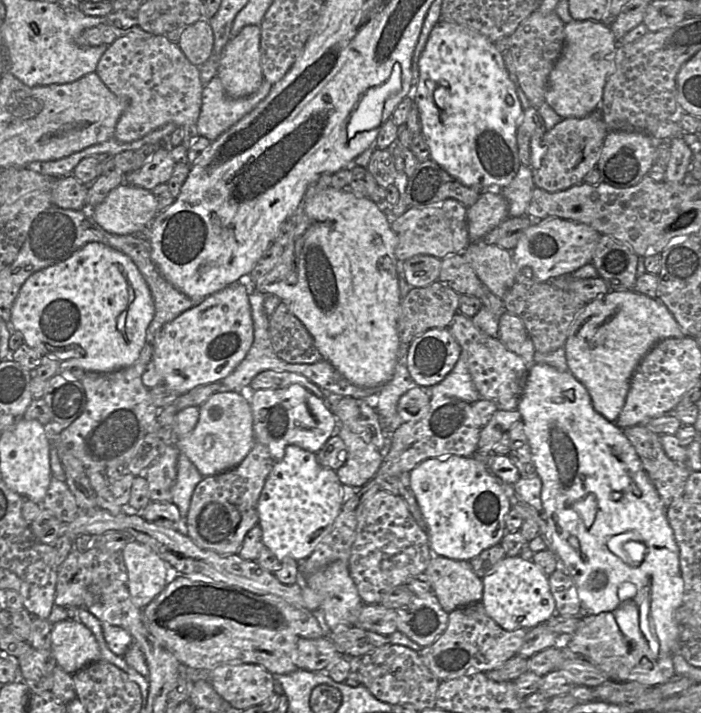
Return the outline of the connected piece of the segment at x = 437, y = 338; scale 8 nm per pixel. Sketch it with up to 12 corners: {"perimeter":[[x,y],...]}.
{"perimeter":[[448,328],[408,346],[406,366],[421,388],[440,383],[462,351]]}

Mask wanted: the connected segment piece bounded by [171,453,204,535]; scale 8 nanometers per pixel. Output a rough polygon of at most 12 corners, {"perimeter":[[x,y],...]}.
{"perimeter":[[180,453],[171,502],[179,509],[178,531],[188,535],[186,518],[196,486],[203,478]]}

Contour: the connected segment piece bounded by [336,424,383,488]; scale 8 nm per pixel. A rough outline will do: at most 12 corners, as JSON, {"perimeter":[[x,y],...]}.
{"perimeter":[[344,425],[339,436],[347,459],[336,470],[353,488],[368,483],[382,455]]}

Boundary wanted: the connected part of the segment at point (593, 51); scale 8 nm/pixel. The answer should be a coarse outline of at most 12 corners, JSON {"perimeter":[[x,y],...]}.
{"perimeter":[[572,20],[545,101],[562,118],[599,109],[616,63],[602,21]]}

